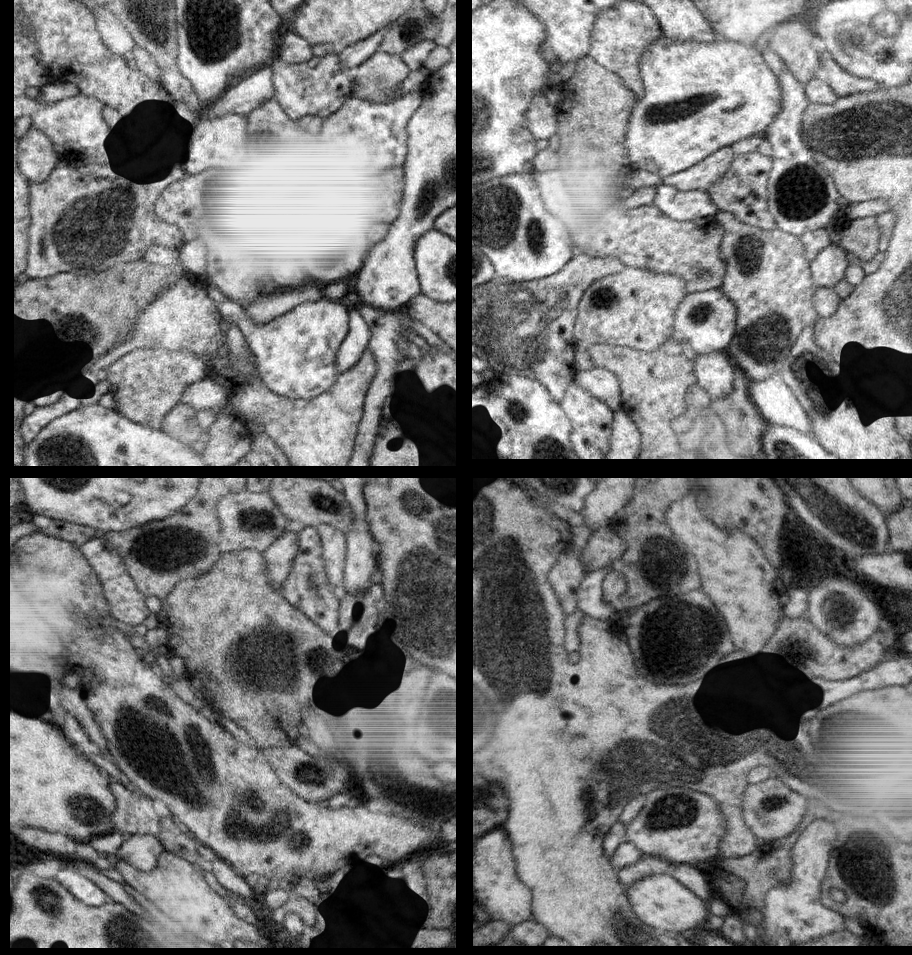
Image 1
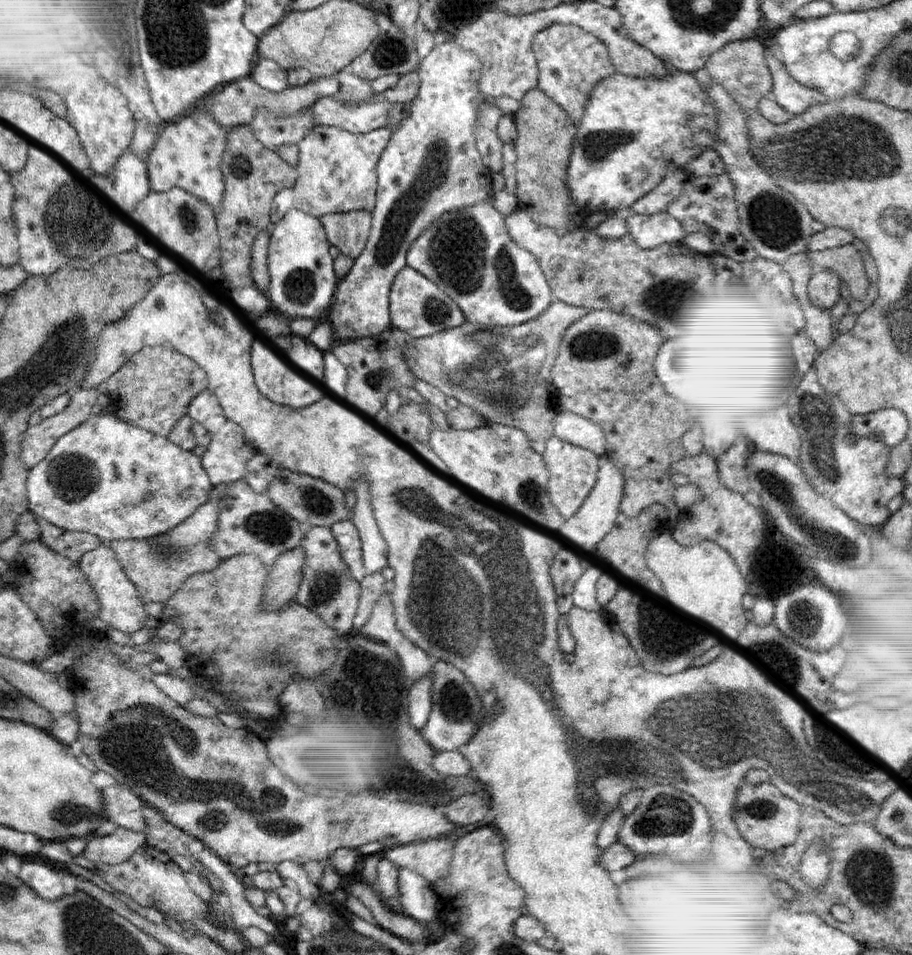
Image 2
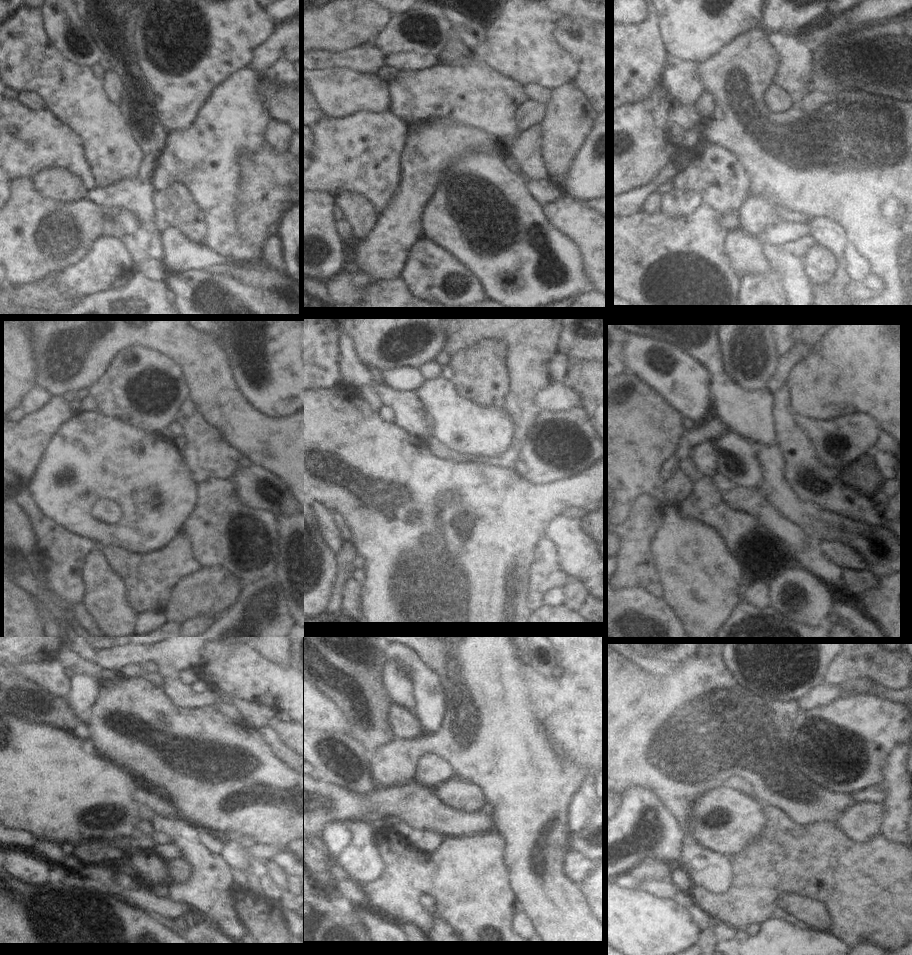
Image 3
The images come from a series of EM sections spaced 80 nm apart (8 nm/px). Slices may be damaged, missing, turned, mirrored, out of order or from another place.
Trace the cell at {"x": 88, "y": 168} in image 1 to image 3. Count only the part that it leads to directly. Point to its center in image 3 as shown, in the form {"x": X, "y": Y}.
{"x": 137, "y": 195}

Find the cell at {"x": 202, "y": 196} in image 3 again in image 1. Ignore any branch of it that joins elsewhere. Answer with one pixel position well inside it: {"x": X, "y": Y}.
{"x": 223, "y": 143}

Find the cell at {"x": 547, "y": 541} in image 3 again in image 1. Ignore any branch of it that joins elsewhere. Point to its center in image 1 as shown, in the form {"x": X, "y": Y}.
{"x": 566, "y": 578}

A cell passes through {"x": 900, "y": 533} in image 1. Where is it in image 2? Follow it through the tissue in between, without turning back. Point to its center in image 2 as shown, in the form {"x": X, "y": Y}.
{"x": 898, "y": 529}

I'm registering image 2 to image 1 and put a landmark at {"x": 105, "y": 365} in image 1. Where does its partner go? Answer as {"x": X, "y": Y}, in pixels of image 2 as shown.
{"x": 112, "y": 372}

